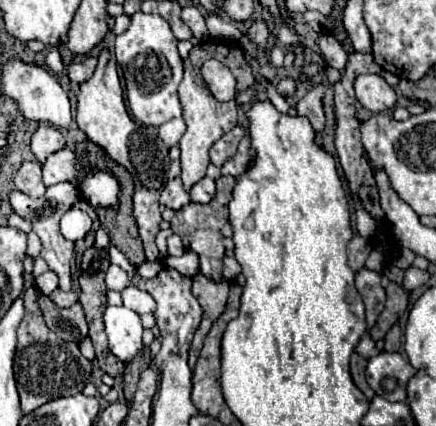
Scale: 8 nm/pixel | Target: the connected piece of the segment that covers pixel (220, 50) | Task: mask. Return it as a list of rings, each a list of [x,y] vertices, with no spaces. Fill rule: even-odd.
[[[206,42],[204,46],[192,48],[188,58],[184,60],[184,80],[180,82],[180,102],[182,102],[182,112],[184,112],[184,120],[186,120],[186,132],[180,138],[180,150],[182,150],[182,182],[184,182],[184,190],[190,190],[190,186],[194,186],[194,182],[202,180],[206,176],[206,168],[210,164],[210,148],[212,144],[226,132],[230,132],[236,126],[236,118],[238,118],[238,110],[234,102],[218,102],[208,86],[202,82],[200,76],[200,68],[206,60],[216,58],[222,64],[234,64],[234,74],[238,76],[240,84],[252,84],[254,76],[252,70],[244,58],[244,52],[240,48],[238,42]]]

